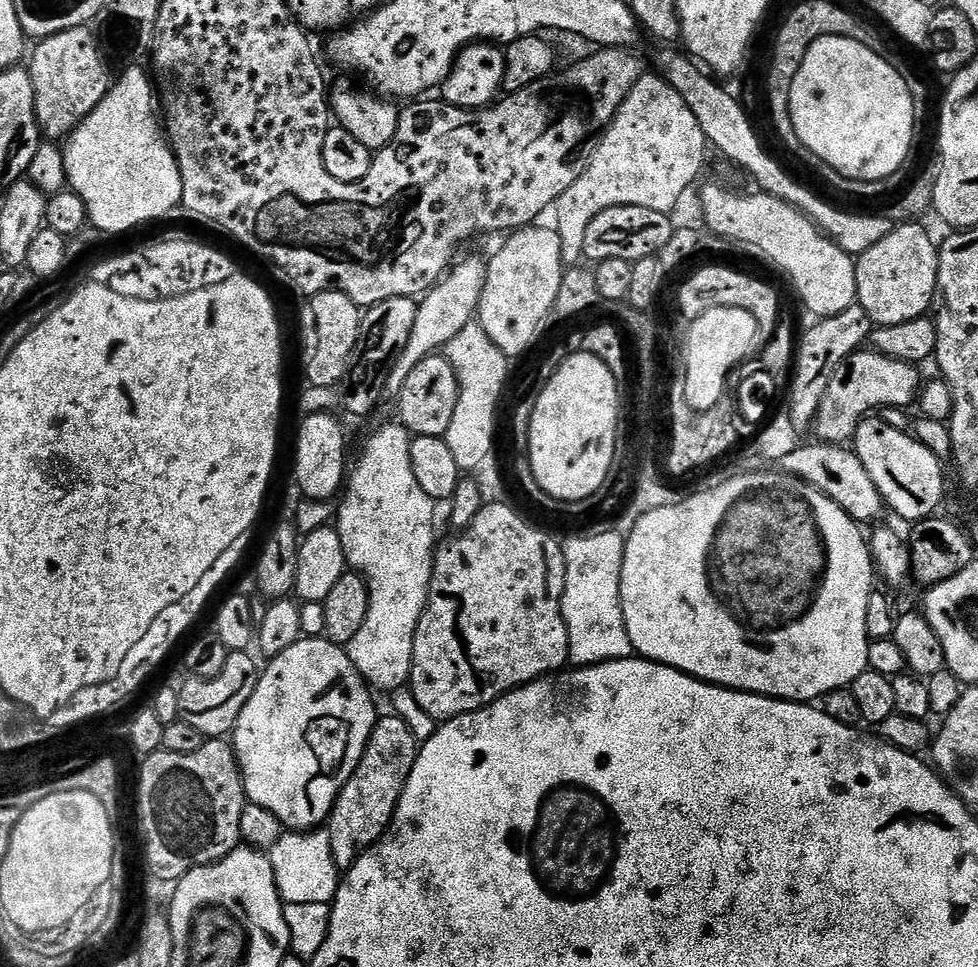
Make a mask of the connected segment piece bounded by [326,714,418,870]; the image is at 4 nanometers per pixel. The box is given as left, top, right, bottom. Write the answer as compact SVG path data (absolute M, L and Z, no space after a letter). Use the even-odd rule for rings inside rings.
M395 714L381 715L376 721L370 738L366 742L366 750L350 778L344 781L342 790L332 807L332 813L326 821L326 831L330 838L330 850L337 869L347 870L367 848L377 844L389 831L396 807L404 793L406 782L410 778L410 770L414 770L414 762L418 751L418 741Z

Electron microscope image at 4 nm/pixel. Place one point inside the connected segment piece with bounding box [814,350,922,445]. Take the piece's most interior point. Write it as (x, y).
(866, 380)

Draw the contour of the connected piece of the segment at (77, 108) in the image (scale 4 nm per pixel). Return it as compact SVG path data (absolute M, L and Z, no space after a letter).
M88 26L62 30L53 36L43 37L33 52L31 49L26 67L34 82L36 121L45 141L63 141L92 113L94 106L98 106L108 92L109 65L101 41L92 30Z

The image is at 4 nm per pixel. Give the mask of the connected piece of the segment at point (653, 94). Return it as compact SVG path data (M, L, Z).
M655 75L641 76L632 87L628 97L616 111L616 117L593 147L592 156L578 182L574 182L574 186L570 186L570 190L566 190L566 194L562 194L562 198L555 202L554 227L560 236L565 265L576 266L581 263L586 230L590 222L594 222L594 218L602 214L602 210L614 206L646 206L646 210L671 213L672 207L687 194L688 187L699 178L700 171L704 168L704 159L708 156L710 145L706 134L702 134L702 126L698 126L698 118L694 118L690 106L686 106L683 101L682 94L678 94L678 90L664 81L663 75Z

